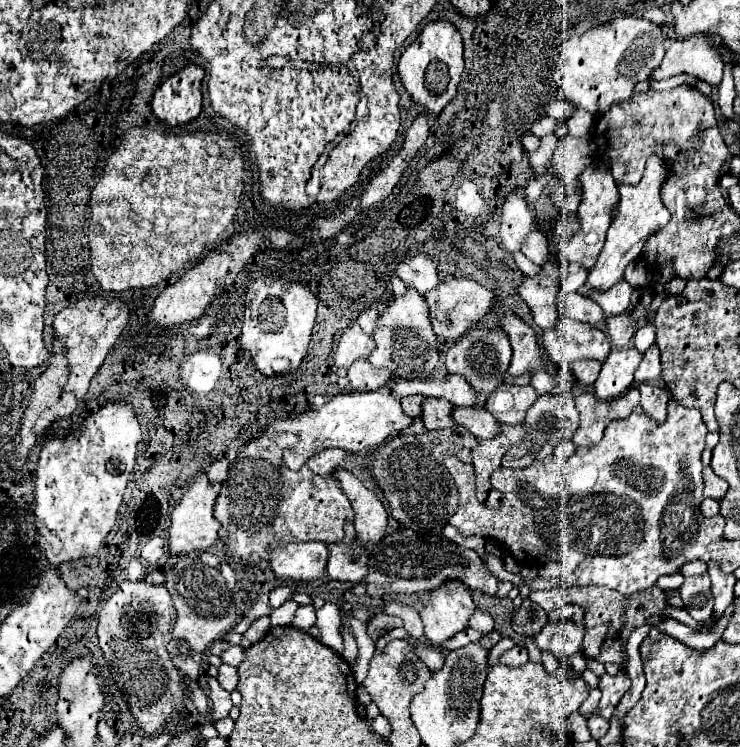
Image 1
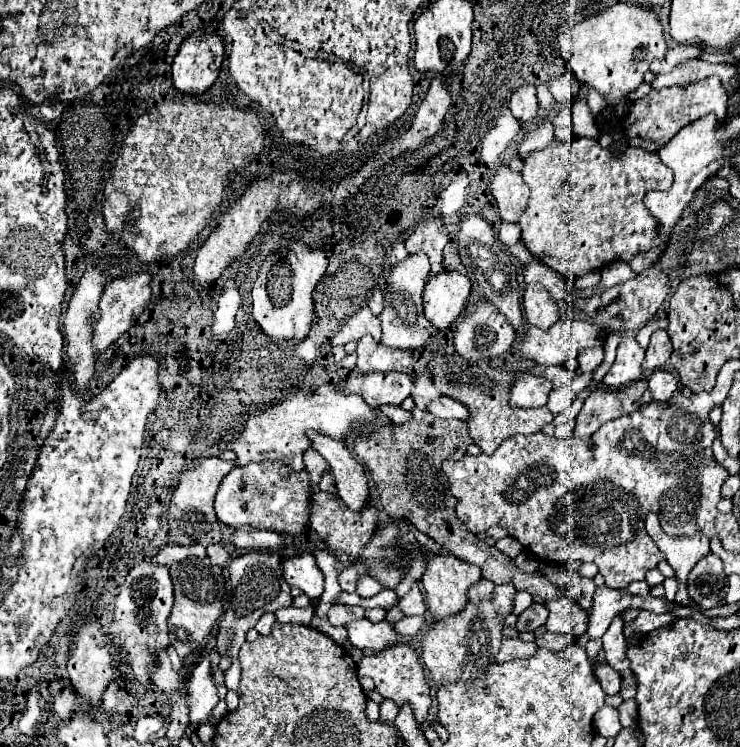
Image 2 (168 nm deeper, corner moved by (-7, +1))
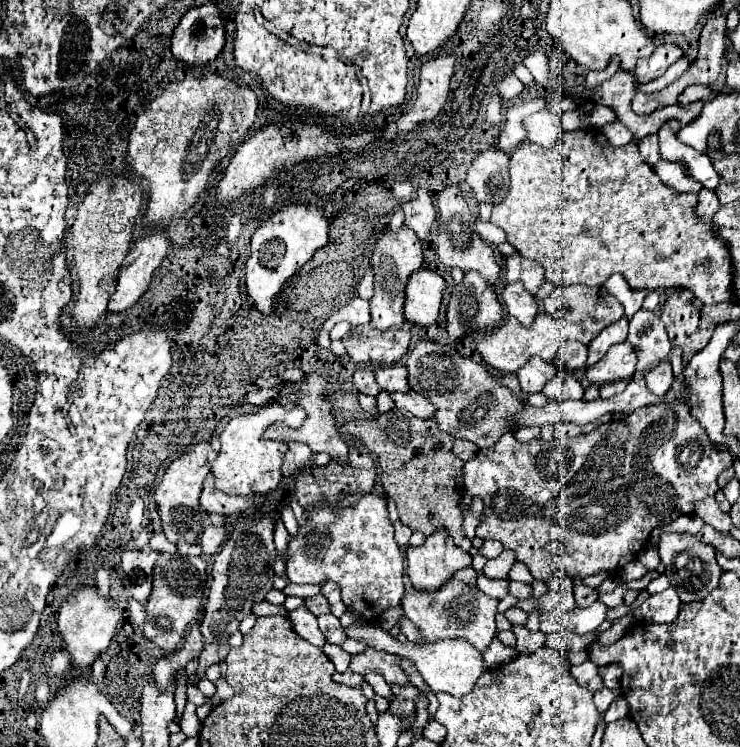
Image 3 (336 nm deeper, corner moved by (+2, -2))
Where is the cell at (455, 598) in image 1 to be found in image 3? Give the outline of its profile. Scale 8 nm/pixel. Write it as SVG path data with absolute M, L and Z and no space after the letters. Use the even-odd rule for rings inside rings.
M436 529L420 547L406 549L406 575L422 591L436 591L456 569L470 563L472 557L454 545L446 529Z

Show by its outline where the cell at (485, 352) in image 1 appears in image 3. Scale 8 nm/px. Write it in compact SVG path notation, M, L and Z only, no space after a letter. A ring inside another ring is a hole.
M466 271L462 281L452 287L450 301L448 301L448 307L446 307L446 331L448 331L450 339L452 341L462 339L476 329L480 329L480 331L494 329L502 323L502 319L504 319L504 311L498 303L494 289L480 277L480 273Z

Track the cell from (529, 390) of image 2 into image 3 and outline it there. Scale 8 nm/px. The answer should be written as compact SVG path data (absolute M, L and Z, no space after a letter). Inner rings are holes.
M530 357L530 361L526 361L526 365L516 375L524 393L538 393L542 391L546 381L556 375L556 365L546 363L540 357Z

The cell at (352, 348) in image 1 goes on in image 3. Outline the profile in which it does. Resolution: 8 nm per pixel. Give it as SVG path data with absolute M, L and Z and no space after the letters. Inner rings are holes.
M356 293L346 305L342 305L340 309L336 309L336 311L326 319L326 325L330 323L330 329L332 329L338 321L350 321L350 323L354 323L354 325L362 325L362 323L370 321L368 315L370 315L370 303L368 303L368 299L362 299L362 297Z

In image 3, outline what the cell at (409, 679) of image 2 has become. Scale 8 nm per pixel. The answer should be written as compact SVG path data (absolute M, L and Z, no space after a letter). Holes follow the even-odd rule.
M364 649L362 653L354 653L350 659L350 669L360 675L364 675L366 671L376 671L386 679L386 683L398 683L398 685L408 683L408 677L400 669L400 657L386 651Z

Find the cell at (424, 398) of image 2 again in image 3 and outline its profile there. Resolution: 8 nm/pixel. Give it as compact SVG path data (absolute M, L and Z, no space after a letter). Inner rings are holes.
M386 365L386 367L378 367L374 369L376 375L376 383L384 389L384 391L408 391L408 371L404 365Z

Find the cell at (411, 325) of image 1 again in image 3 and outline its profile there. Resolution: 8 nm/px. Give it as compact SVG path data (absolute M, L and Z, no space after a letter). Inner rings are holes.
M406 225L400 227L398 233L394 233L390 227L384 227L384 233L380 235L374 255L372 255L372 271L374 271L374 295L370 299L372 305L372 325L380 331L396 325L404 325L404 315L402 315L402 303L404 303L404 289L406 289L406 277L410 273L418 271L424 265L424 255L422 255L422 245L418 237L414 237L412 229L406 229Z

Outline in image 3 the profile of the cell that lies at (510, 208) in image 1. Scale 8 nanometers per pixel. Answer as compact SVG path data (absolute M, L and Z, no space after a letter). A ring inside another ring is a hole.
M496 147L476 155L466 173L466 183L478 201L498 203L504 197L508 189L508 159L508 153Z

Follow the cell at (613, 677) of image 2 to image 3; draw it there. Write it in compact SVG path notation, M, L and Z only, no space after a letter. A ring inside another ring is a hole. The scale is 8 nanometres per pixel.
M584 661L580 665L574 665L572 667L572 677L578 683L600 683L598 669L596 669L596 665L592 661Z

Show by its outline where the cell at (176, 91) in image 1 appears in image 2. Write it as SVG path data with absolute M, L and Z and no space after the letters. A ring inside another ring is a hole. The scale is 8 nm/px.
M193 32L179 48L173 60L173 86L187 96L201 96L207 92L223 62L223 42L215 32Z

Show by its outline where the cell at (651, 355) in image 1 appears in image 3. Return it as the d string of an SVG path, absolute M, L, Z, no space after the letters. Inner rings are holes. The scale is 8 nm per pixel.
M638 309L630 321L630 333L626 339L638 355L636 371L648 371L670 355L672 343L666 335L662 319L648 309Z

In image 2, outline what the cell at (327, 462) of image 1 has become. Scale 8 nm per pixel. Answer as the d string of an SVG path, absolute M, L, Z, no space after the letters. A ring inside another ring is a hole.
M309 448L307 454L303 456L303 462L305 462L305 470L311 474L311 482L319 484L323 474L327 472L327 460L317 450Z

